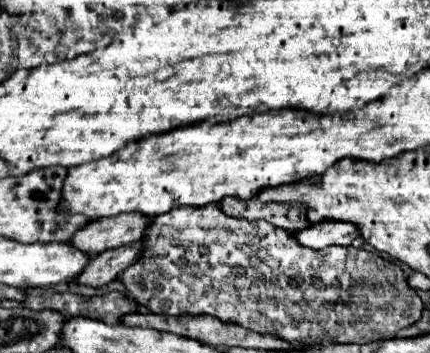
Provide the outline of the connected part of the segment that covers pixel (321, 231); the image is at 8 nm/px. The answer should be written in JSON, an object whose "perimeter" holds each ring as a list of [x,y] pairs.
{"perimeter":[[[322,221],[302,229],[294,235],[302,245],[312,249],[324,249],[330,245],[352,245],[360,237],[360,229],[352,223],[340,221]]]}

